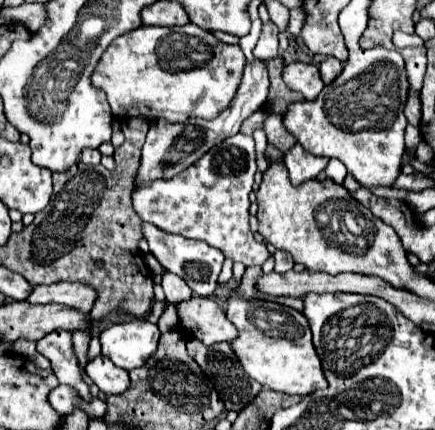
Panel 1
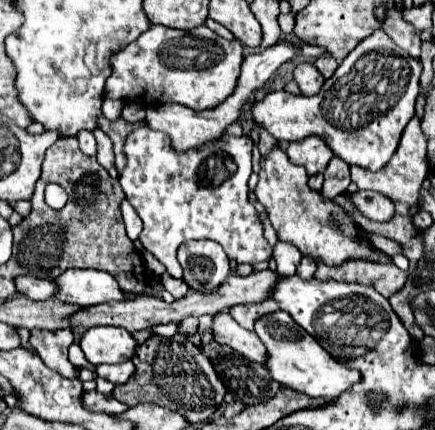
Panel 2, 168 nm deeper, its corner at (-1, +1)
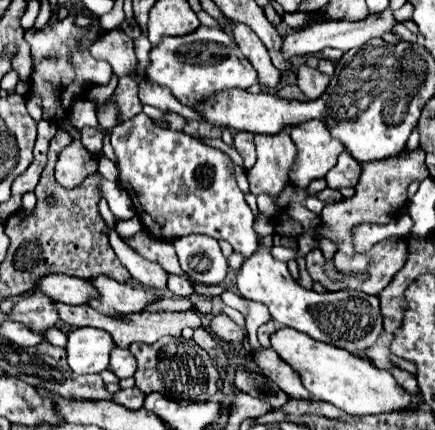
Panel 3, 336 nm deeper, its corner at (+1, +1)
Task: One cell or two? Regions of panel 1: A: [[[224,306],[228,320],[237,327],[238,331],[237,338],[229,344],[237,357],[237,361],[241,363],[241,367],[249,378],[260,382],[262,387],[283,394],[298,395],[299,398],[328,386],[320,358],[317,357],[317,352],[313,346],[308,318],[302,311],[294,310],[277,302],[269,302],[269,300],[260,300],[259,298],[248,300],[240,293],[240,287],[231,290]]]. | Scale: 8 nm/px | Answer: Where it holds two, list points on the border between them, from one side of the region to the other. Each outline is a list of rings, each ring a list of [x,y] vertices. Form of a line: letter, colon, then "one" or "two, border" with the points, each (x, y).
A: one

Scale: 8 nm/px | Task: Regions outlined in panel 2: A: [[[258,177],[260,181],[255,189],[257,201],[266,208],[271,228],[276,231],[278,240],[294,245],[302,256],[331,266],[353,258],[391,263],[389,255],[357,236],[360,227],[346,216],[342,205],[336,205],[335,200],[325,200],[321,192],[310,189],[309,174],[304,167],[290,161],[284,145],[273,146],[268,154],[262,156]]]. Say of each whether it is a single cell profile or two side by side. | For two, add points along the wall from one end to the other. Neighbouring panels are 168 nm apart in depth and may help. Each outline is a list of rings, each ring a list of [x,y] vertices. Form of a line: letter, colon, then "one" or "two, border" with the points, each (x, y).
A: one

